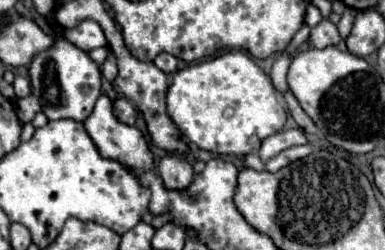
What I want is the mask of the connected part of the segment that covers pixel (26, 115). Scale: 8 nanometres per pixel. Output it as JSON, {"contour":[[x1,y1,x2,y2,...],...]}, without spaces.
{"contour":[[28,96,28,98,20,98,18,102,18,118,26,124,26,122,32,122,32,118,36,116,36,112,40,112,40,102,36,96]]}

